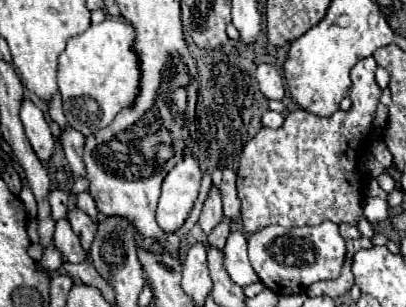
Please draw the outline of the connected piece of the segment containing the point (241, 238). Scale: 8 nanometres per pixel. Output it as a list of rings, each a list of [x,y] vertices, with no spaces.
[[[233,229],[227,237],[221,253],[225,257],[225,261],[223,261],[225,271],[229,273],[233,283],[237,283],[239,287],[245,287],[245,285],[259,281],[259,277],[253,271],[249,257],[247,257],[247,235],[243,231]]]

